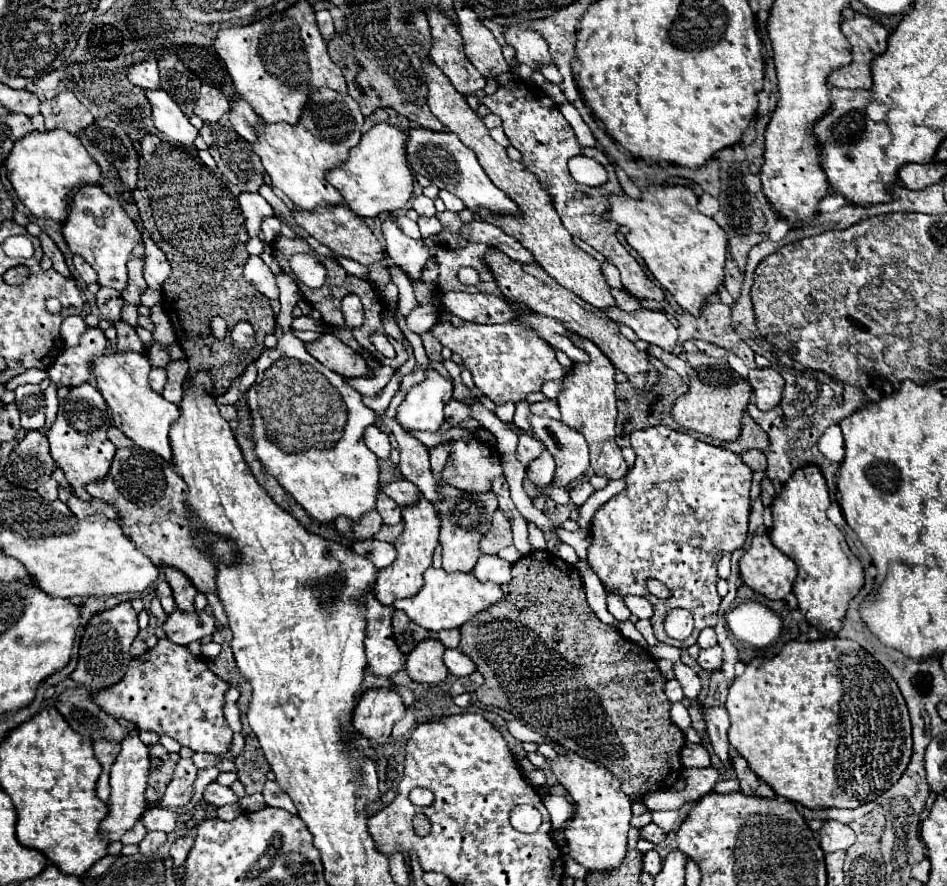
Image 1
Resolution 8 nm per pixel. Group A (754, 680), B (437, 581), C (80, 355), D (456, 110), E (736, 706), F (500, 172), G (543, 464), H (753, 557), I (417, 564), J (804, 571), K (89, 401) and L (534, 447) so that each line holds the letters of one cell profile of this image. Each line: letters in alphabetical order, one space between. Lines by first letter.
A E
B
C
D F
G
H
I
J
K
L

